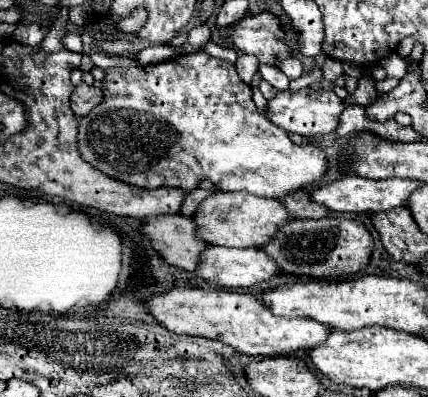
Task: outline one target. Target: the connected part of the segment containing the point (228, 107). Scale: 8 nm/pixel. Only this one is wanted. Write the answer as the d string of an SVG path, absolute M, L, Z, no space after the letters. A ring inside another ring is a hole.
M195 52L155 66L107 68L101 88L101 104L79 120L77 148L85 162L119 182L145 190L173 186L191 192L207 178L223 192L245 190L255 196L281 200L285 194L323 178L327 170L325 154L317 146L293 144L285 130L257 110L251 86L239 78L235 64L227 60Z

